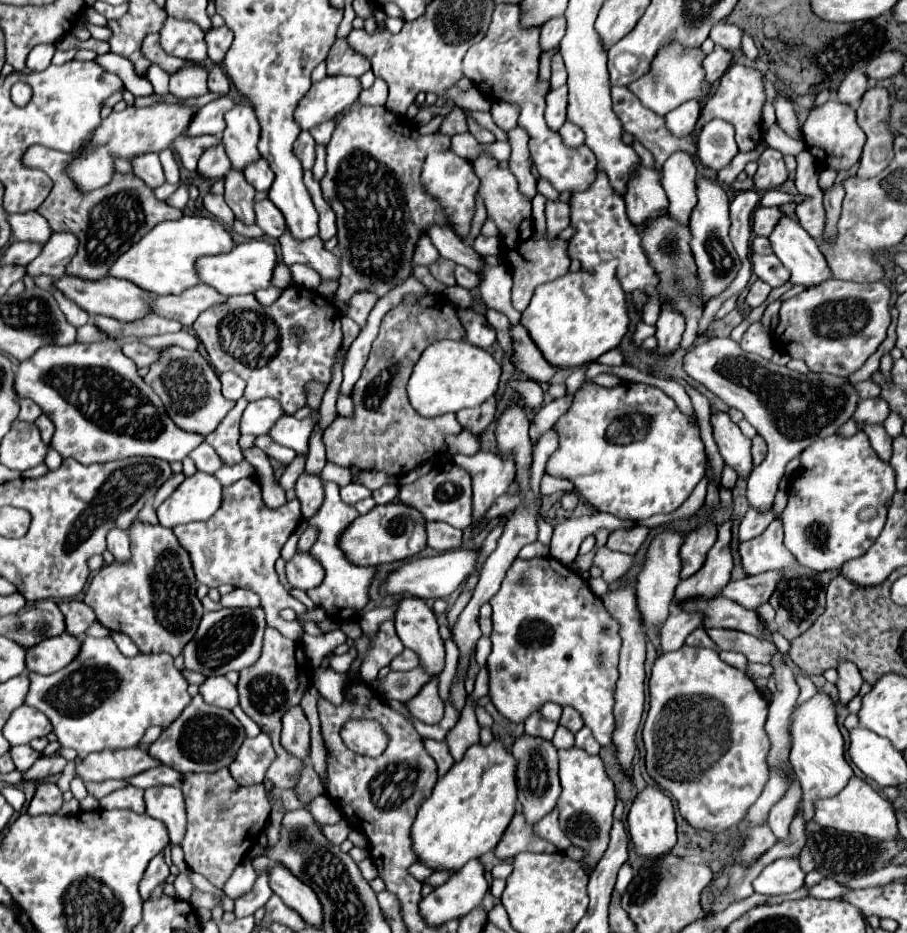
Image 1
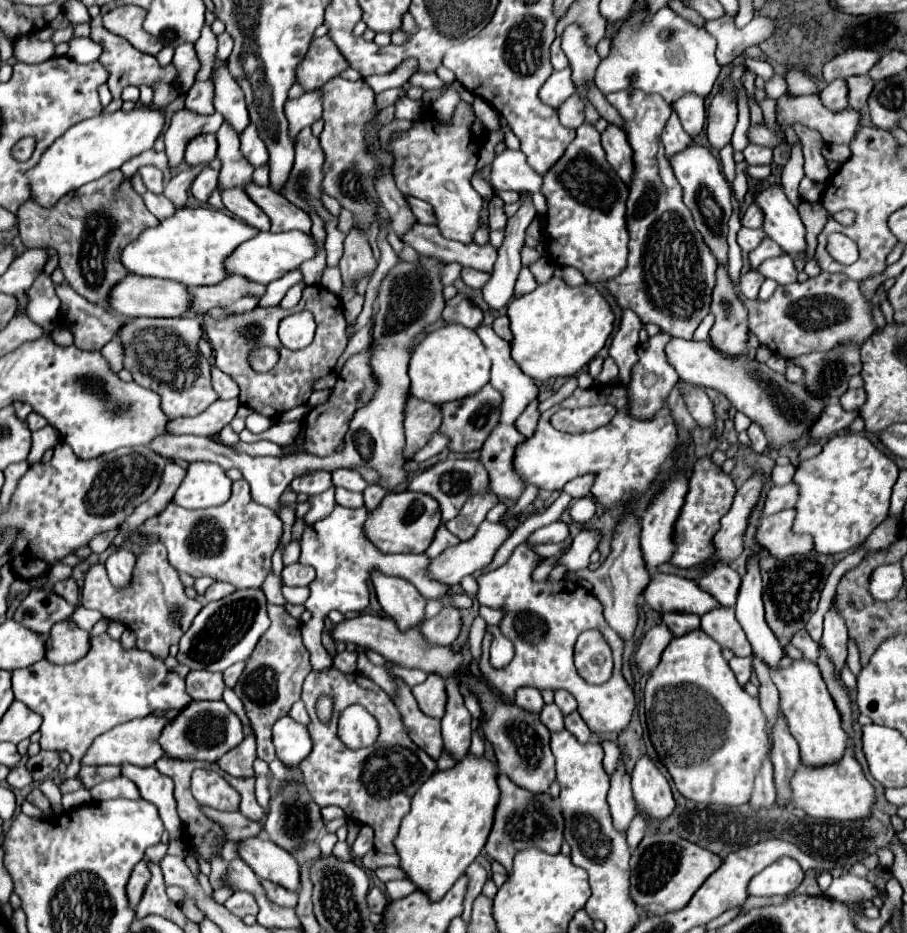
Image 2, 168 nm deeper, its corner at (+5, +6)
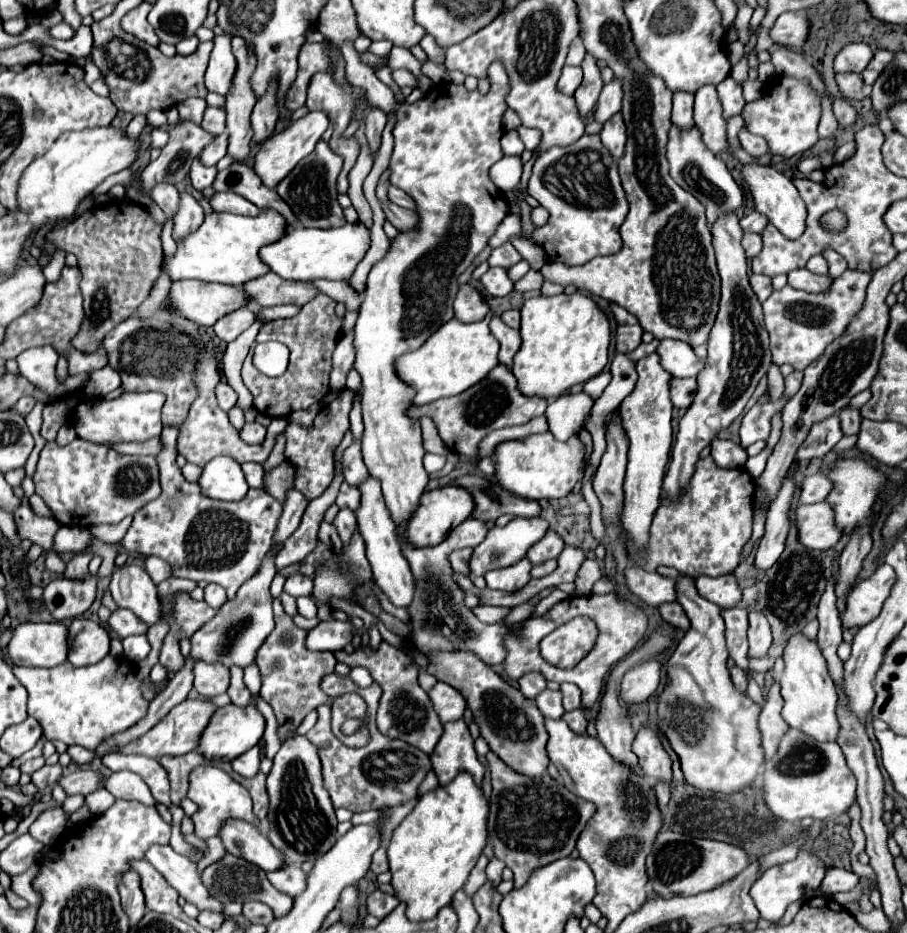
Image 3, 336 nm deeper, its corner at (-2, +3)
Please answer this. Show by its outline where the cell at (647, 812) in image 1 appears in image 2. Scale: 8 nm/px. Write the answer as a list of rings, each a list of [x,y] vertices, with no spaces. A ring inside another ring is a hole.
[[[648,756],[640,758],[634,766],[632,792],[638,808],[650,820],[662,822],[676,808],[668,780],[660,774],[660,770],[654,766],[654,762]]]

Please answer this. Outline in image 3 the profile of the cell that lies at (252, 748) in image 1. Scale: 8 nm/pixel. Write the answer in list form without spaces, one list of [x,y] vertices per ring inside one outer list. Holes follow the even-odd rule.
[[[253,747],[251,751],[235,757],[231,761],[233,765],[233,771],[245,775],[245,777],[253,777],[259,773],[259,747]]]

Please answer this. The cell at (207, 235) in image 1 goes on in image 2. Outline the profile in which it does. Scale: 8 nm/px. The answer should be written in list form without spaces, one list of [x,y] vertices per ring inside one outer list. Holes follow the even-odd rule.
[[[180,208],[174,216],[162,220],[158,226],[146,228],[124,248],[120,260],[130,274],[178,280],[188,288],[196,288],[222,280],[226,276],[222,260],[234,252],[236,246],[256,234],[256,228],[232,218],[226,212],[212,208]]]

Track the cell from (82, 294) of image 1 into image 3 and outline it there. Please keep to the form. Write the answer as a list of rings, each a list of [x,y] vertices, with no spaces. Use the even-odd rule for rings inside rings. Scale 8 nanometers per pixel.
[[[175,281],[169,289],[169,301],[181,315],[199,325],[211,327],[221,315],[249,305],[249,295],[239,285],[205,283],[205,281]]]

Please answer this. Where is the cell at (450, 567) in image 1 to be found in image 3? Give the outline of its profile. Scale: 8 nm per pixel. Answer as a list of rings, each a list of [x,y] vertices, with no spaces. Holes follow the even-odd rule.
[[[513,517],[505,527],[491,527],[485,541],[473,551],[471,577],[521,561],[529,547],[537,543],[547,533],[547,529],[549,523],[543,517]]]

